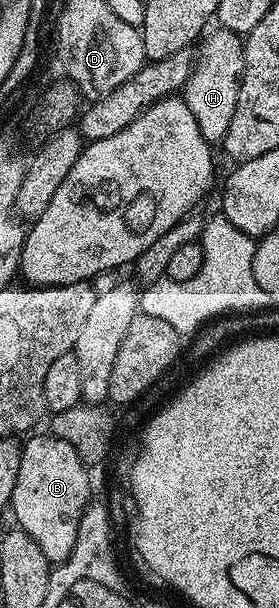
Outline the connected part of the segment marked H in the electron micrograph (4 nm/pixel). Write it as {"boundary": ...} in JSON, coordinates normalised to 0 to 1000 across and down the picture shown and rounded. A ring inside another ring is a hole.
{"boundary":[[[792,44],[771,49],[771,54],[742,53],[720,63],[681,128],[659,141],[659,164],[674,169],[674,183],[688,183],[703,209],[717,209],[717,222],[731,222],[731,229],[756,235],[792,234],[832,202],[832,189],[846,189],[846,163],[860,156],[875,117],[871,63]]]}

